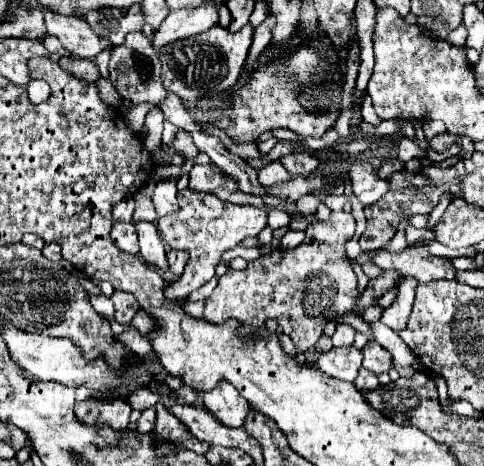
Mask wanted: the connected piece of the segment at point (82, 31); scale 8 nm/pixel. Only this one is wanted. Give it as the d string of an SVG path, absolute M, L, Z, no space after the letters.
M45 11L45 25L49 35L55 35L61 45L79 59L95 59L101 51L113 47L109 39L95 35L89 23L81 17L61 17L59 13Z

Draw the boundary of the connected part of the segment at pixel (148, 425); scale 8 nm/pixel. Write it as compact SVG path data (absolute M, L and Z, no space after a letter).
M155 407L143 409L143 411L141 411L141 417L139 417L139 421L137 421L137 431L141 431L141 433L151 433L153 427L155 427L155 419L157 419Z

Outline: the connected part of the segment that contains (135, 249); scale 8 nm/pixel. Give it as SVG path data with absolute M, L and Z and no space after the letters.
M113 221L111 227L111 239L113 243L123 249L125 253L139 253L139 245L137 245L137 233L135 233L135 225L133 223L125 223L125 221Z

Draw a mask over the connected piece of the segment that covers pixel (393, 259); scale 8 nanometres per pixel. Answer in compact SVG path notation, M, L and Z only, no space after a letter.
M427 241L417 243L419 247L407 247L401 253L389 251L373 251L371 261L381 269L397 269L401 275L413 275L419 283L439 281L439 279L455 279L455 267L449 259L435 257L429 251L421 249Z

